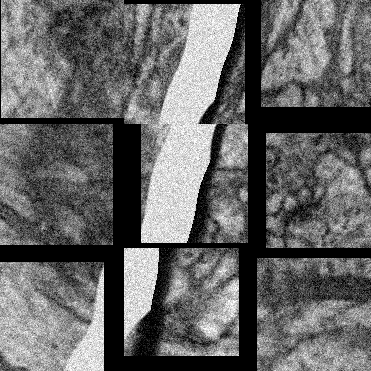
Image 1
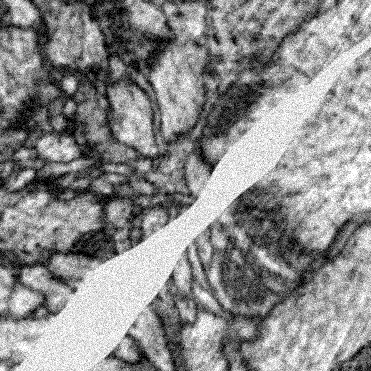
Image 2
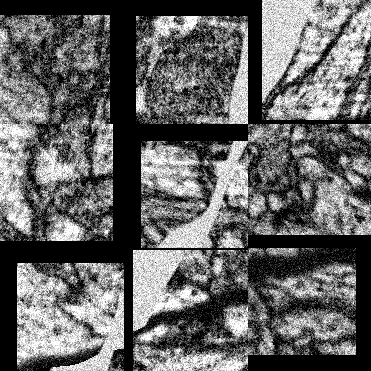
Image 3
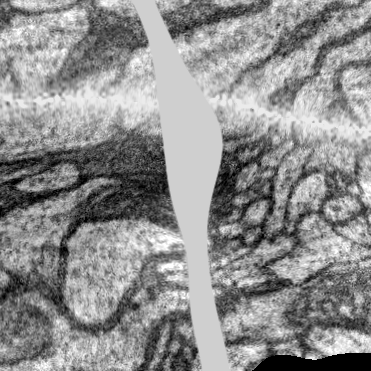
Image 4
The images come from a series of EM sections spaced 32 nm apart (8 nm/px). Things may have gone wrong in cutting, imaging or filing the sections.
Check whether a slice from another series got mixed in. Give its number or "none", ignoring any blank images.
4

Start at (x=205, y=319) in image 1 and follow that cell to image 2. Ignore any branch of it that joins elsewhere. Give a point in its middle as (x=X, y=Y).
(x=81, y=272)

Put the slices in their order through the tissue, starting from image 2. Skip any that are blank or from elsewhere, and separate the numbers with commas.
2, 1, 3

